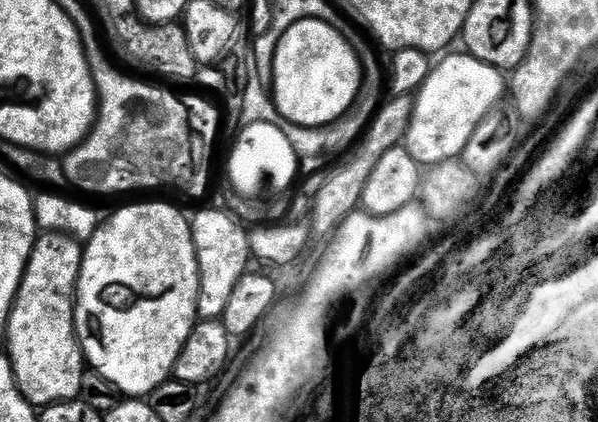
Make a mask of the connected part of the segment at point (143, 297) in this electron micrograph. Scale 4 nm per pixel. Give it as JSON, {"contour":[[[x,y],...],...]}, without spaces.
{"contour":[[[133,203],[130,207],[121,207],[117,212],[114,213],[113,216],[110,217],[109,220],[102,222],[94,235],[84,244],[83,254],[81,256],[81,272],[79,273],[79,277],[77,278],[77,290],[75,292],[75,302],[73,304],[73,330],[77,333],[77,341],[81,344],[81,353],[84,359],[84,362],[88,364],[90,368],[94,372],[97,372],[102,376],[110,384],[110,386],[116,389],[118,392],[122,391],[122,396],[125,397],[148,397],[151,392],[161,386],[162,383],[166,382],[170,378],[171,368],[174,363],[177,362],[177,355],[181,351],[182,347],[184,347],[186,341],[189,340],[190,333],[193,332],[193,328],[195,326],[195,320],[198,318],[197,314],[197,293],[200,289],[200,275],[199,269],[197,268],[196,261],[196,251],[193,248],[192,241],[192,231],[190,228],[190,220],[187,218],[187,215],[184,215],[183,212],[180,211],[177,207],[172,207],[169,203]]]}

